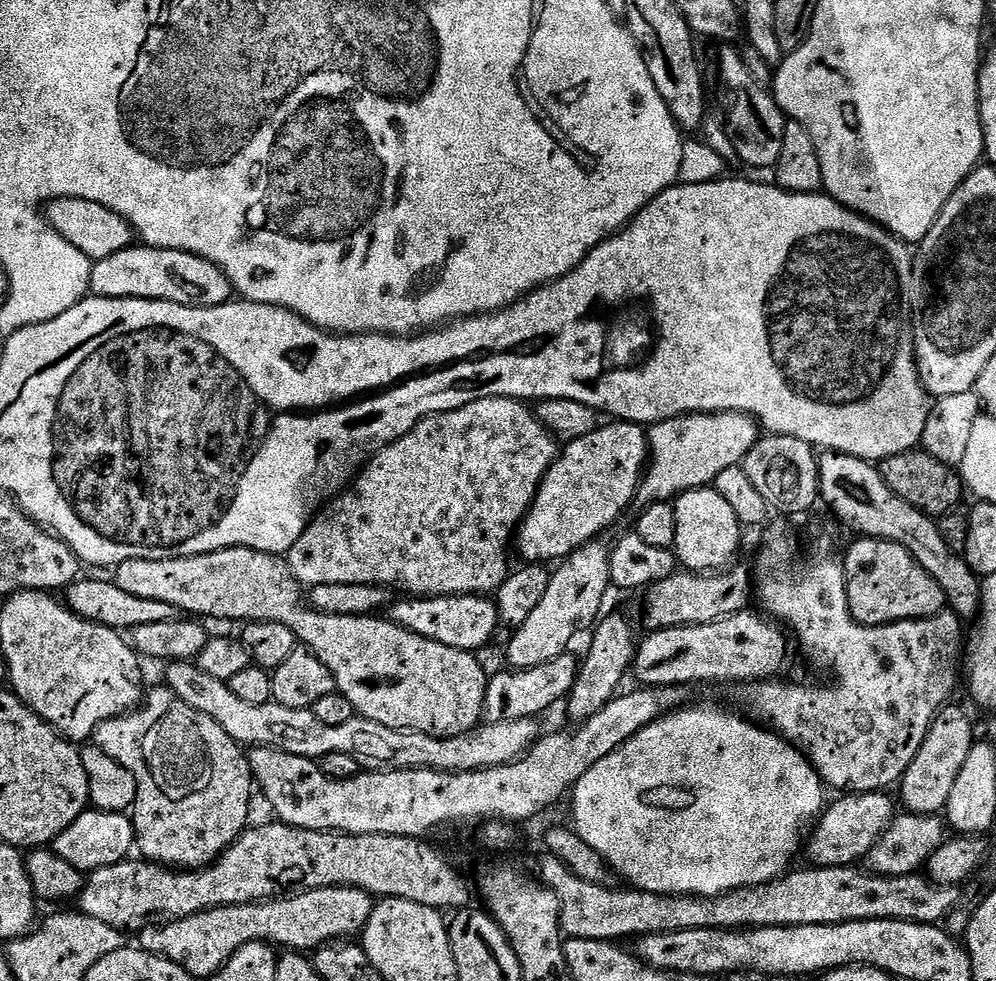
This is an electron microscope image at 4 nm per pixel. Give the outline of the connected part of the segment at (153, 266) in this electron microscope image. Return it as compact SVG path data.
M133 246L95 261L88 283L91 295L106 298L169 300L190 308L213 308L233 299L234 289L226 274L214 262L186 250Z

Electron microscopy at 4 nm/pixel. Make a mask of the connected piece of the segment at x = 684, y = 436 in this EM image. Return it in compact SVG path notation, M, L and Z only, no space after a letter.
M686 412L669 420L660 420L647 429L648 463L644 479L636 491L635 503L640 506L675 501L683 492L715 485L722 470L743 465L746 454L759 442L762 429L753 416L741 412Z

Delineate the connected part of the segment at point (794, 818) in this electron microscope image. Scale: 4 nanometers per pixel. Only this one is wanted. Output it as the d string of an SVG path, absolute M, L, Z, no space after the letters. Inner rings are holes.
M688 708L673 710L660 719L646 726L643 732L634 734L627 745L614 750L604 759L603 764L590 766L586 774L582 774L579 785L570 792L572 798L572 820L575 832L581 836L582 842L594 850L605 860L609 869L620 876L625 876L631 887L642 892L653 892L659 896L720 896L724 892L737 892L740 888L757 888L769 884L771 880L779 880L789 871L788 863L796 851L801 851L806 829L825 811L826 785L814 766L783 736L751 719L743 720L732 712L723 712L720 708Z

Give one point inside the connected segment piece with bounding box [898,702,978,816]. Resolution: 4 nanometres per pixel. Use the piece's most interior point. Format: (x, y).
(925, 788)

